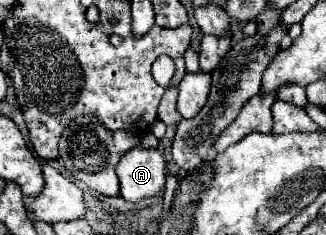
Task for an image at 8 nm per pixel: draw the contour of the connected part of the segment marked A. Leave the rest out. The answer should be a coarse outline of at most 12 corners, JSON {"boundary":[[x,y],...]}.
{"boundary":[[133,147],[117,165],[121,197],[131,203],[165,187],[157,149]]}

